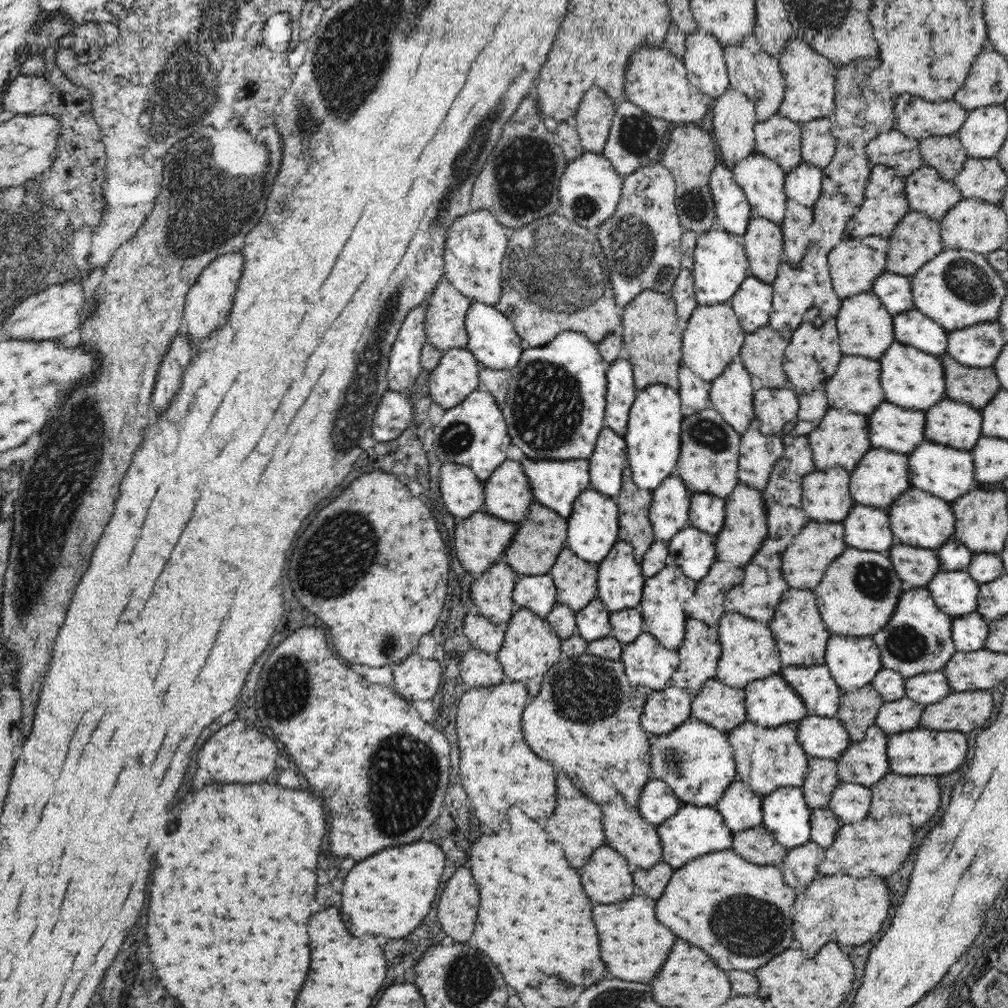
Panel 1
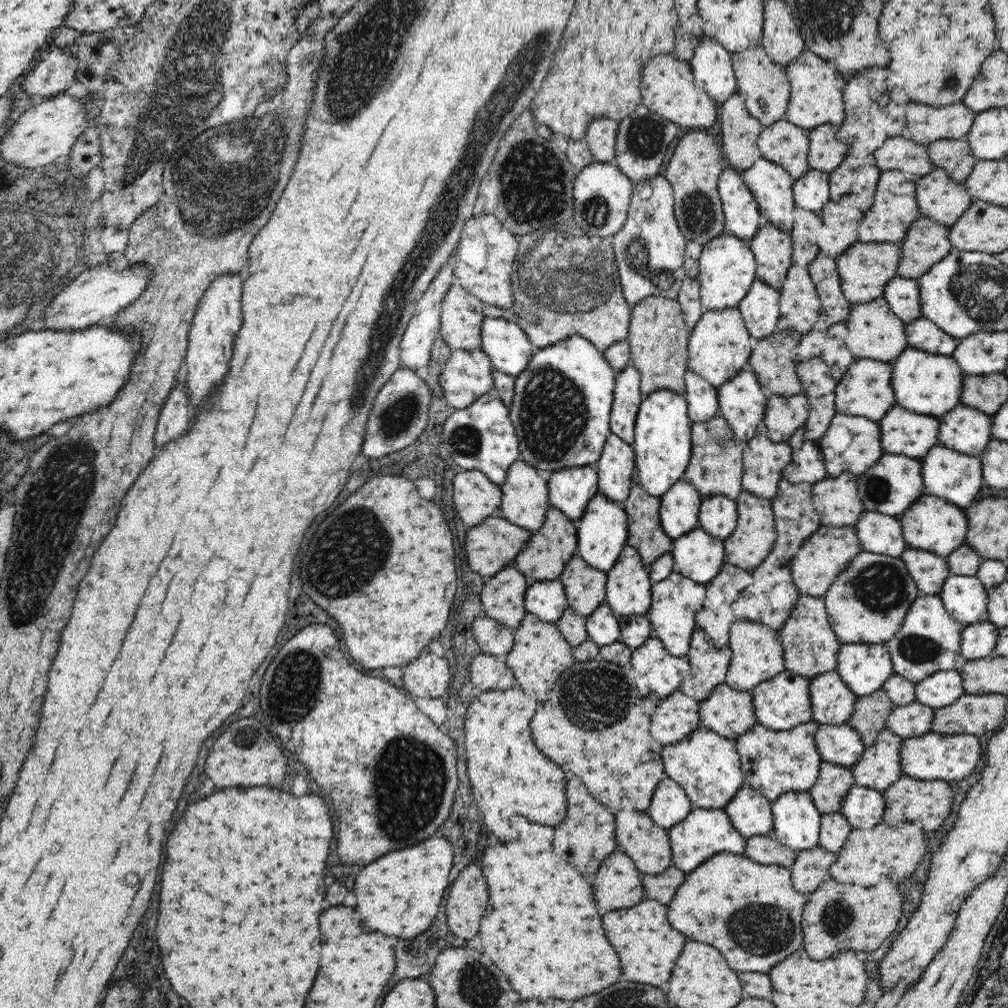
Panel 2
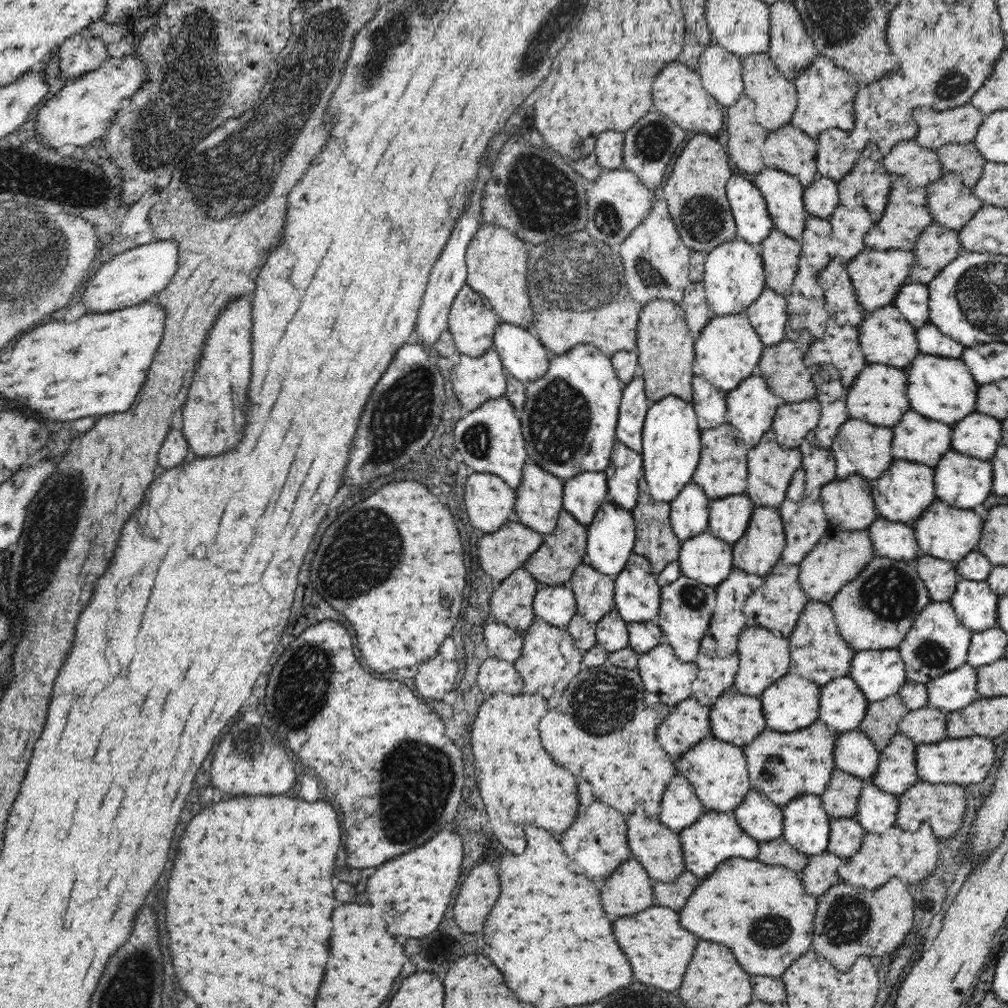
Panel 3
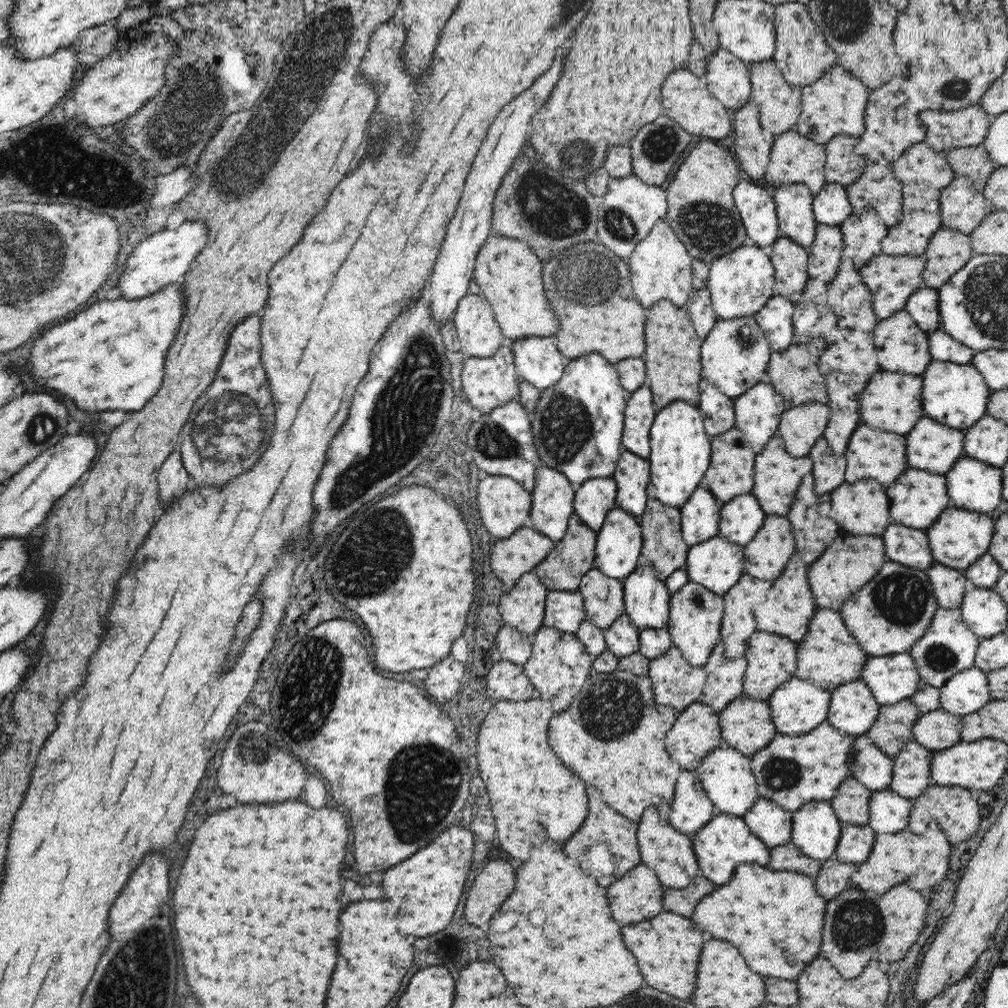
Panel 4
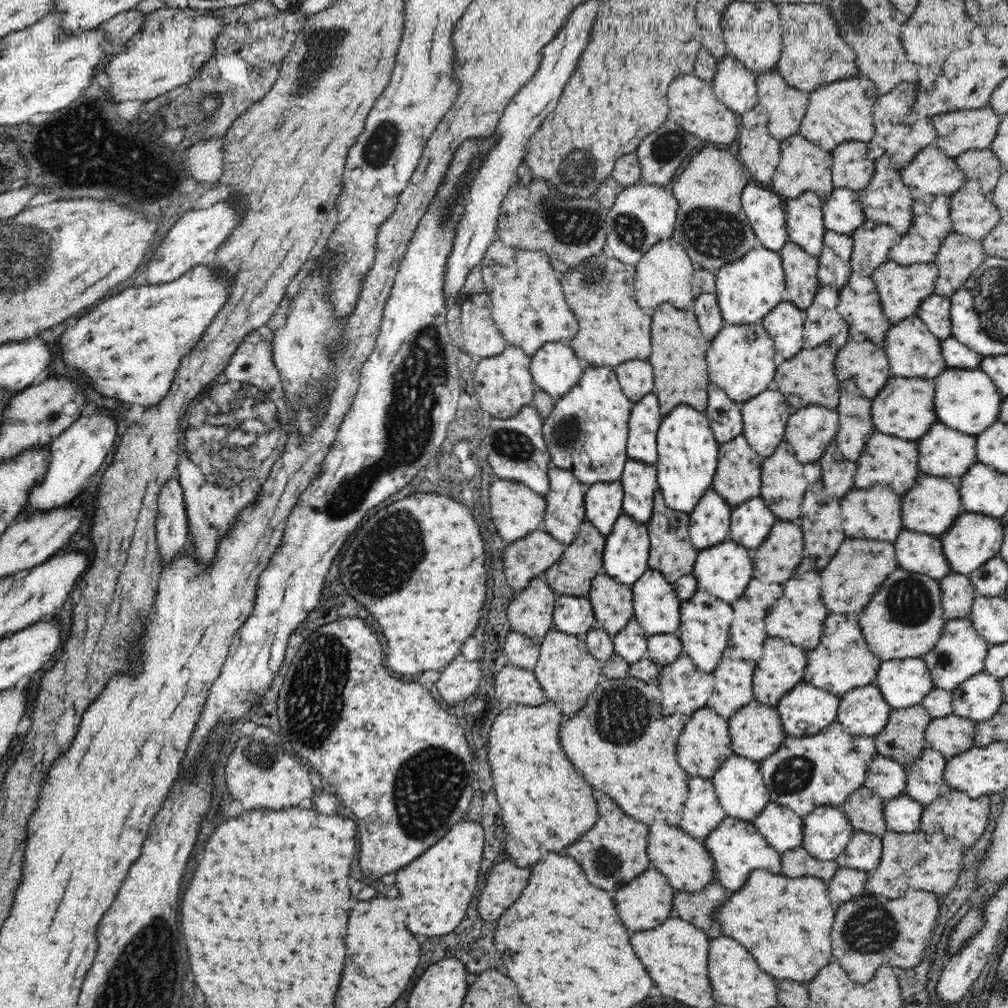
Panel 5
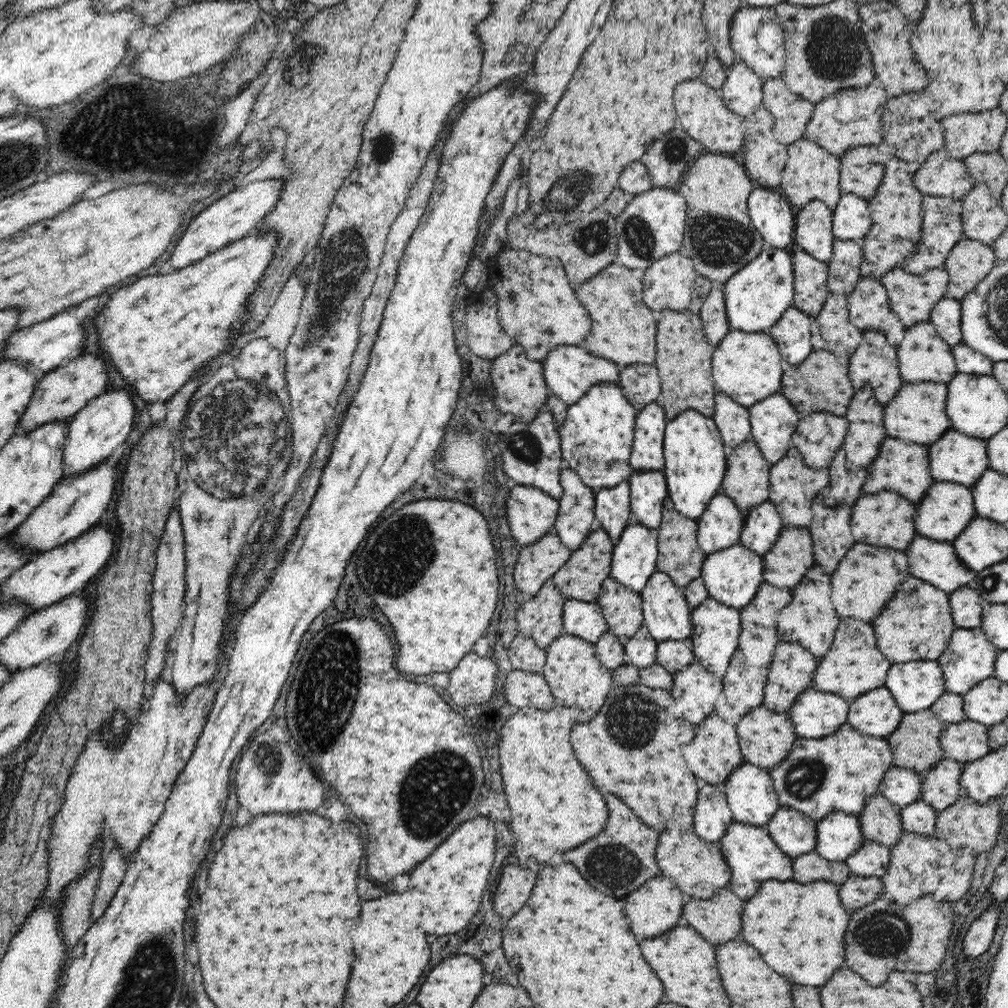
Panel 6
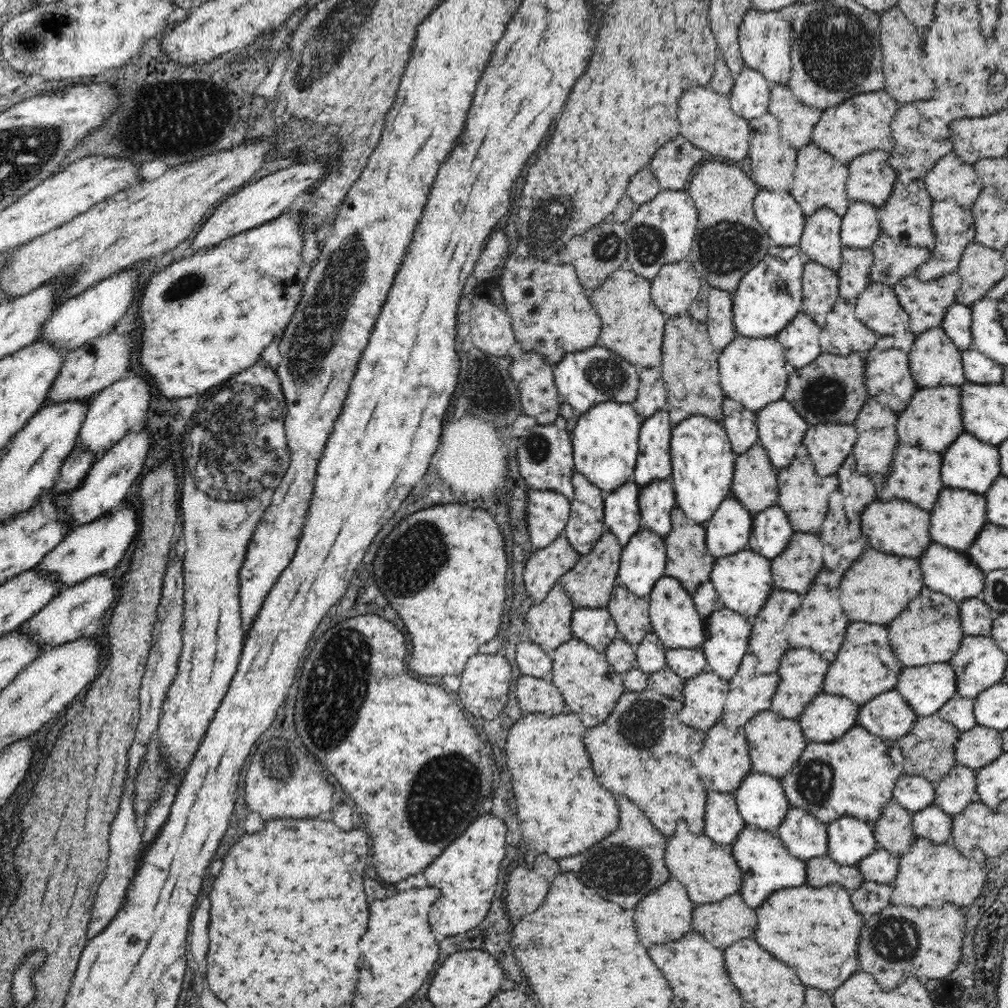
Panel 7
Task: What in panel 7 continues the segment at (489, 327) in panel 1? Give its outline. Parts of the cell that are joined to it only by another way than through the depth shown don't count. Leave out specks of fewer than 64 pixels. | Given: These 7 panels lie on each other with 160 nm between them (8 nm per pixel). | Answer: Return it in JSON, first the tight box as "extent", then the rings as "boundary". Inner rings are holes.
{"extent":[555,345,639,414],"boundary":[[[596,345],[585,351],[567,354],[555,365],[555,385],[559,396],[578,414],[587,413],[595,404],[608,401],[632,405],[639,384],[639,367],[604,346]]]}

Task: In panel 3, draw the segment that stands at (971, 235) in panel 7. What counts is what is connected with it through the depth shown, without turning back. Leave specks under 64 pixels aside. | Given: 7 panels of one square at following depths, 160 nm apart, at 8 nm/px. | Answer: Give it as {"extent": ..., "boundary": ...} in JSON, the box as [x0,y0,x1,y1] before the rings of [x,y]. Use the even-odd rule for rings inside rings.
{"extent":[864,177,934,251],"boundary":[[[897,177],[892,182],[892,192],[887,198],[884,216],[880,223],[875,223],[874,228],[864,237],[868,247],[876,251],[903,250],[913,251],[922,233],[934,224],[932,213],[928,208],[928,188],[917,186],[908,177]]]}

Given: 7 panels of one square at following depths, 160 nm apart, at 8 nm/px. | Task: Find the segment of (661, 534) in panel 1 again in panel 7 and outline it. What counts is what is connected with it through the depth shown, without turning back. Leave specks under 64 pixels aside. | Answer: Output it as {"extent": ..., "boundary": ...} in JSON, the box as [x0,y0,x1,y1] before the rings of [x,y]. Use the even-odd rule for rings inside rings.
{"extent":[706,498,753,559],"boundary":[[[736,498],[724,500],[706,523],[706,546],[716,559],[748,548],[753,514]]]}

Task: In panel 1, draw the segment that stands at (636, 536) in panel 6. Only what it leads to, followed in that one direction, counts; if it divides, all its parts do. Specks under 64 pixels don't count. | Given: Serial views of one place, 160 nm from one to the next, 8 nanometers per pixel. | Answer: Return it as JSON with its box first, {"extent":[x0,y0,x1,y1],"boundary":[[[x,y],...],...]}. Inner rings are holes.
{"extent":[567,488,619,563],"boundary":[[[592,488],[584,491],[576,499],[567,528],[567,547],[581,559],[589,563],[602,562],[619,538],[619,508],[613,497]]]}

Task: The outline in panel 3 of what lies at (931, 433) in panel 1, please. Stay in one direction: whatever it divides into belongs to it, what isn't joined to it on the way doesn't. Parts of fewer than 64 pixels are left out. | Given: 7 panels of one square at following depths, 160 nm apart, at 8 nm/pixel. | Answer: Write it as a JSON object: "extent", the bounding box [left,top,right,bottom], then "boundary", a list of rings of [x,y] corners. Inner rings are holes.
{"extent":[952,412,1003,461],"boundary":[[[982,412],[970,413],[964,420],[960,420],[960,424],[954,424],[952,431],[953,450],[977,459],[991,461],[995,457],[996,449],[1003,445],[1001,421]]]}

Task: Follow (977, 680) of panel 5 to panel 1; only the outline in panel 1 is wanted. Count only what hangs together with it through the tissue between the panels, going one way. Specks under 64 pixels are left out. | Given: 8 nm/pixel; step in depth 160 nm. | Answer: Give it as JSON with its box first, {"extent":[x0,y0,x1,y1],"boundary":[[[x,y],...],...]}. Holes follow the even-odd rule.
{"extent":[905,671,954,706],"boundary":[[[944,671],[906,678],[905,684],[907,698],[924,706],[938,704],[954,692]]]}

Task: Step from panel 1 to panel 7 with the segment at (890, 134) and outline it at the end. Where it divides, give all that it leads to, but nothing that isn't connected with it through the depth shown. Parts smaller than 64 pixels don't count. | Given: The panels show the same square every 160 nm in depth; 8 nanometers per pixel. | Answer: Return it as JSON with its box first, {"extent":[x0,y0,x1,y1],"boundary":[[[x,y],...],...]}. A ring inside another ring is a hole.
{"extent":[924,153,985,208],"boundary":[[[949,153],[932,168],[931,172],[924,177],[924,185],[928,189],[934,201],[955,199],[962,208],[970,208],[985,184],[982,178],[976,173],[975,168],[968,163],[964,163],[955,153]]]}

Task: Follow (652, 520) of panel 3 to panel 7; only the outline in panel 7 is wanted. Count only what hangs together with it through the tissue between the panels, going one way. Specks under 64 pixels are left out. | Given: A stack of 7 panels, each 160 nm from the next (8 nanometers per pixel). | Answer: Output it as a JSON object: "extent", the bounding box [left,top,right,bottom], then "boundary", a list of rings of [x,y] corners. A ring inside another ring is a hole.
{"extent":[664,506,716,595],"boundary":[[[676,506],[672,509],[672,530],[665,536],[667,563],[664,574],[679,580],[682,586],[693,595],[701,584],[711,580],[712,567],[716,558],[708,552],[706,546],[706,529],[704,525],[699,525],[691,521],[684,511]]]}

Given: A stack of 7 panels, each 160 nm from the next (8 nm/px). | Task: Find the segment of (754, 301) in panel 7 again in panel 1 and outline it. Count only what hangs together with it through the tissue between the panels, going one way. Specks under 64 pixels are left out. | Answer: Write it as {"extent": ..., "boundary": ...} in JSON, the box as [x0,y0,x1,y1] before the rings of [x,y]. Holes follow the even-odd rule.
{"extent":[693,230,750,306],"boundary":[[[709,230],[697,237],[693,252],[695,268],[696,300],[700,306],[712,306],[730,303],[744,280],[750,276],[749,260],[745,253],[744,237],[728,231]]]}

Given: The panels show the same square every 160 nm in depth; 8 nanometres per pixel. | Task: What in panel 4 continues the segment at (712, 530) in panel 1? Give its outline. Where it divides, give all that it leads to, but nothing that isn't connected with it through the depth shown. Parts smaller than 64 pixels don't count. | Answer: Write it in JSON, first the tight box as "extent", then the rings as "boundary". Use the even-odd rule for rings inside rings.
{"extent":[718,492,768,547],"boundary":[[[752,492],[723,504],[720,514],[718,536],[742,547],[756,536],[768,515]]]}

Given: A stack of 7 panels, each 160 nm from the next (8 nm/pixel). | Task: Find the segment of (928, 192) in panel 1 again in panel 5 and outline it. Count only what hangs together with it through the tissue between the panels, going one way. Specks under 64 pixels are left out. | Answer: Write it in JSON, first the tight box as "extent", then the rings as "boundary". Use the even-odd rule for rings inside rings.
{"extent":[950,181,1004,241],"boundary":[[[968,181],[962,190],[951,196],[950,219],[953,232],[981,241],[992,229],[1000,224],[1004,213],[993,203],[991,194],[984,194],[977,183]]]}

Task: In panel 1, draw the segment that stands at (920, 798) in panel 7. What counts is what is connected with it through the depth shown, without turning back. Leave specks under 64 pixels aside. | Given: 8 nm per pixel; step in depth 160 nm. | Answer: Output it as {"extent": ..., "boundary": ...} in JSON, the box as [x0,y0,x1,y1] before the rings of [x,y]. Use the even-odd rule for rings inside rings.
{"extent":[797,715,853,760],"boundary":[[[808,715],[797,724],[799,743],[810,757],[838,760],[853,740],[837,717]]]}

